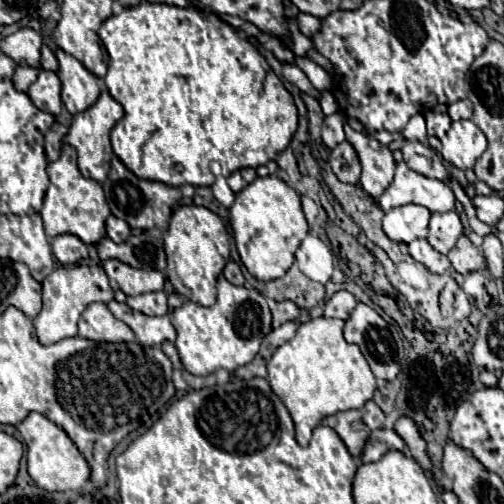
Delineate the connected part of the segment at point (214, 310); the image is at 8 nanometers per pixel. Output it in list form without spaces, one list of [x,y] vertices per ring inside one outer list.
[[[223,276],[217,282],[217,302],[209,308],[185,302],[171,314],[173,326],[177,330],[175,346],[179,350],[185,370],[199,376],[209,376],[221,368],[233,372],[235,368],[249,364],[263,338],[271,332],[271,312],[267,300],[257,290],[247,290],[243,286],[229,284]]]

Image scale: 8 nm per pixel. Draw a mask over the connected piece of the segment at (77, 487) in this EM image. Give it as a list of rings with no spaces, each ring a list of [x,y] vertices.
[[[29,412],[17,426],[17,430],[27,444],[27,472],[35,486],[47,492],[81,492],[81,488],[85,488],[91,474],[89,464],[57,424],[53,424],[39,412]]]

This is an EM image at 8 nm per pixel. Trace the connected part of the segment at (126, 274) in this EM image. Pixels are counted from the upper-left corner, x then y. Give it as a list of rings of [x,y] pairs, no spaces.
[[[107,260],[103,264],[111,288],[123,290],[125,294],[143,294],[143,292],[157,292],[163,290],[167,276],[159,270],[139,270],[131,268],[119,260]]]

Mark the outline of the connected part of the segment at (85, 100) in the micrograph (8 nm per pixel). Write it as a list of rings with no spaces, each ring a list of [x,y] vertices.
[[[61,48],[55,50],[55,56],[59,62],[57,76],[61,80],[61,100],[71,114],[83,112],[83,108],[87,108],[87,104],[91,104],[91,100],[101,92],[97,78]]]

